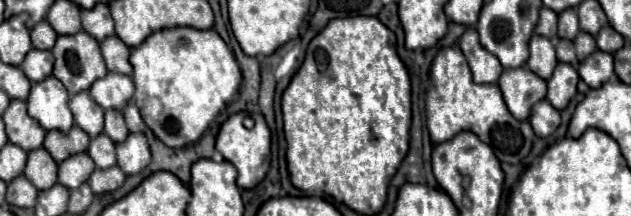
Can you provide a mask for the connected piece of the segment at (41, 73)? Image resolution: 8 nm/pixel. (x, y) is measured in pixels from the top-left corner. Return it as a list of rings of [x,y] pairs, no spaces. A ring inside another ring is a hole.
[[[30,49],[22,63],[22,71],[32,83],[46,79],[52,73],[52,53],[40,51],[40,49]]]

